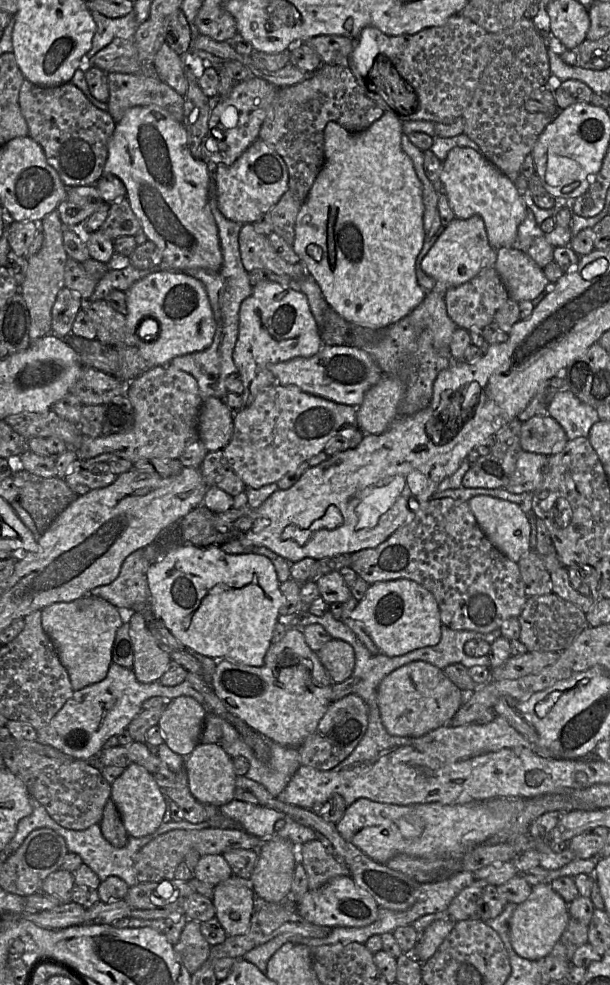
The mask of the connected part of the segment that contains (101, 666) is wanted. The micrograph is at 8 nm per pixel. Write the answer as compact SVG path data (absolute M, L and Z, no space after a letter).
M85 595L71 602L59 602L41 610L42 628L52 640L61 664L67 670L73 691L103 680L112 663L112 646L118 628L123 624L119 609L108 600Z

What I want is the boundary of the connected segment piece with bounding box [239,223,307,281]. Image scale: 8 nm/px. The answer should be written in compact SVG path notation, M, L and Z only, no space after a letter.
M243 224L239 233L239 250L245 270L260 269L264 273L287 275L300 280L306 273L302 262L290 264L283 260L269 242L268 236L258 233L253 224Z

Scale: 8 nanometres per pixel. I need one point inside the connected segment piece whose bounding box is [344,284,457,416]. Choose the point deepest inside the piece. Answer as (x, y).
(416, 348)

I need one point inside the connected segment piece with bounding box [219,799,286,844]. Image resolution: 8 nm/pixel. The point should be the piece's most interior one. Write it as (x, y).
(259, 821)

